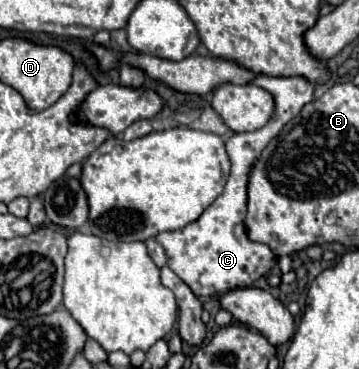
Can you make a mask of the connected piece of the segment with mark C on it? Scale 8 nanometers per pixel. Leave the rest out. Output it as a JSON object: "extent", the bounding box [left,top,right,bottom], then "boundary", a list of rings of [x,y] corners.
{"extent":[156,75,314,297],"boundary":[[[258,75],[254,85],[270,91],[276,101],[276,113],[268,121],[266,127],[252,133],[238,133],[226,141],[226,149],[232,161],[232,173],[228,183],[216,201],[204,209],[204,213],[190,225],[172,233],[158,233],[156,241],[164,247],[168,255],[168,267],[198,295],[198,297],[218,297],[226,291],[238,287],[250,287],[260,277],[266,277],[274,265],[276,255],[264,243],[254,243],[246,237],[244,217],[246,217],[246,185],[248,175],[254,165],[254,159],[262,153],[262,149],[270,143],[272,137],[280,133],[280,129],[296,115],[300,109],[314,99],[314,83],[306,77],[268,77]]]}

